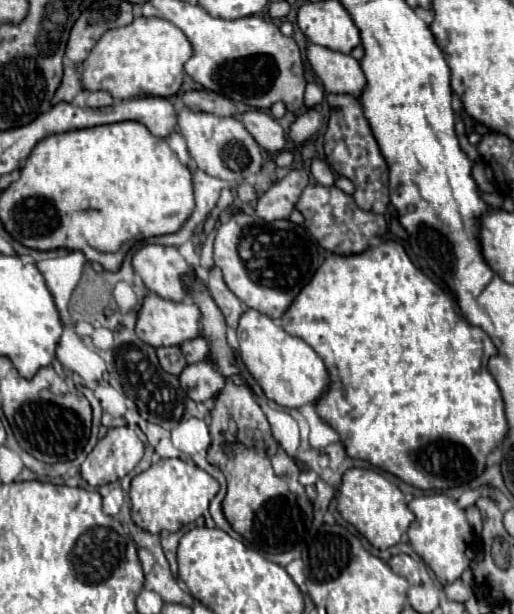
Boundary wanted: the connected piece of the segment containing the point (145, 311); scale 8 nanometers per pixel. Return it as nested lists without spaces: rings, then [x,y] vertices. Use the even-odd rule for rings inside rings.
[[[148,292],[142,300],[142,306],[138,310],[138,318],[136,318],[136,336],[144,342],[148,342],[150,346],[158,348],[158,346],[178,346],[184,340],[192,340],[196,336],[200,336],[202,326],[200,326],[200,310],[191,296],[185,297],[182,302],[174,302],[174,300],[164,300],[154,292]]]

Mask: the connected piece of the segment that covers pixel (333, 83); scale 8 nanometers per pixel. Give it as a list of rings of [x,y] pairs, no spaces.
[[[308,42],[306,58],[308,58],[310,68],[322,80],[326,92],[352,94],[360,98],[366,86],[366,78],[360,70],[358,60],[354,60],[350,54],[342,54],[336,50],[328,50],[326,46]]]

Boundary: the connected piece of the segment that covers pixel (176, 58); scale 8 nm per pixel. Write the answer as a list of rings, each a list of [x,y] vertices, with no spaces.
[[[140,16],[140,18],[134,18],[134,22],[128,24],[128,26],[124,26],[124,28],[108,30],[108,32],[100,38],[100,42],[96,42],[96,46],[94,46],[92,52],[90,52],[90,56],[82,62],[82,86],[84,86],[84,90],[90,90],[90,92],[94,92],[94,90],[106,90],[106,92],[110,92],[114,98],[118,98],[118,100],[138,98],[138,94],[142,94],[142,96],[162,96],[162,98],[170,98],[170,96],[176,96],[176,94],[182,90],[182,82],[184,82],[184,62],[186,62],[190,56],[192,56],[192,46],[190,46],[190,42],[188,42],[188,38],[182,34],[180,28],[176,28],[172,22],[162,20],[162,18],[144,18],[144,16]]]

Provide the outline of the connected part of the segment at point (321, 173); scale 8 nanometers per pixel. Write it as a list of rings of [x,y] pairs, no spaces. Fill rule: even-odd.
[[[314,158],[312,160],[312,176],[316,178],[316,182],[320,184],[320,186],[332,186],[334,184],[334,172],[330,170],[330,166],[326,164],[326,162],[322,162],[322,160],[318,160],[318,158]]]

